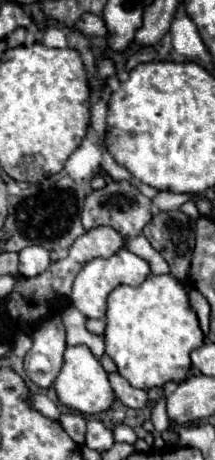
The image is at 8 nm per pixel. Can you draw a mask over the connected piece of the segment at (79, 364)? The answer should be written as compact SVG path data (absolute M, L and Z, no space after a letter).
M67 346L61 374L55 380L55 390L57 390L59 400L67 408L77 410L81 414L103 412L115 400L115 392L113 392L113 388L111 388L111 384L107 380L107 372L103 370L103 366L99 364L99 360L91 354L91 350L87 346Z

